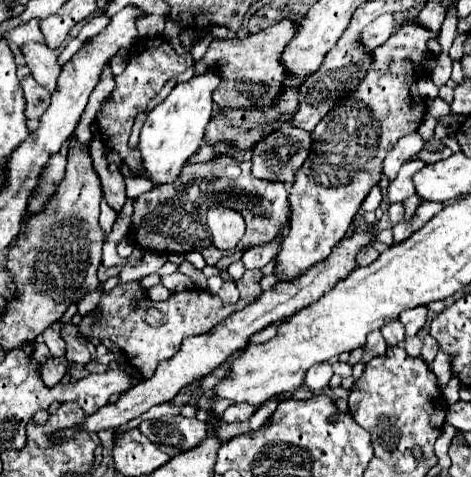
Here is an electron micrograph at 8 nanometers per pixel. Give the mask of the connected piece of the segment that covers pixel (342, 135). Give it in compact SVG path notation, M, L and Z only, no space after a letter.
M404 25L384 45L372 51L374 65L360 81L358 91L346 95L314 129L310 157L296 173L290 201L290 231L282 241L274 261L278 281L292 281L310 267L324 261L332 249L346 237L352 219L358 213L368 191L382 177L384 155L394 143L414 133L426 113L426 103L418 95L416 81L422 71L422 57L428 55L426 41L436 37L420 25Z

